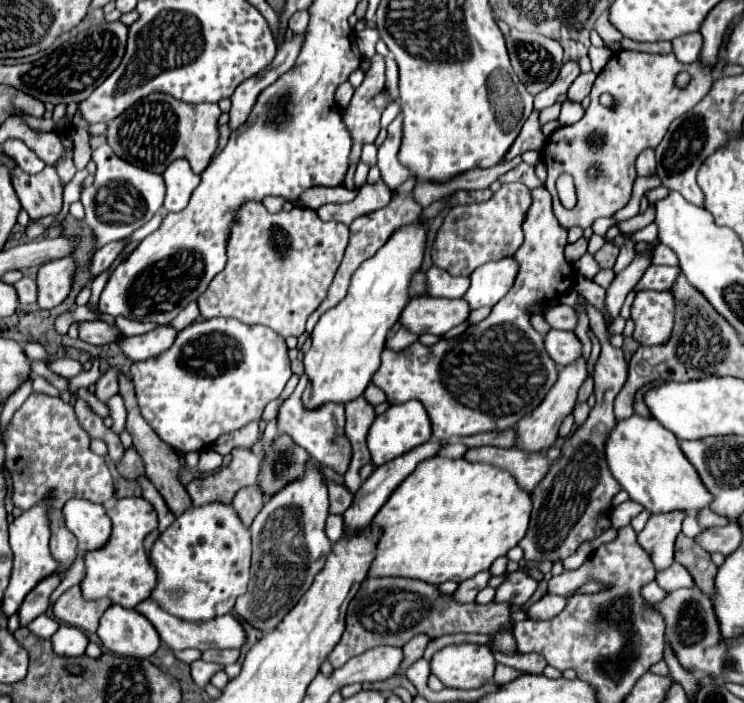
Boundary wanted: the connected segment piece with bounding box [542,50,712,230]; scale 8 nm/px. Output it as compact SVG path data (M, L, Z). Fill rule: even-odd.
M622 50L612 54L604 70L598 74L594 88L590 92L590 106L584 118L572 126L558 128L546 142L542 152L542 162L548 168L546 190L552 194L552 212L558 224L566 230L572 226L590 228L596 218L610 218L620 208L624 208L632 198L632 186L636 180L636 156L644 148L656 148L664 138L664 132L676 116L692 110L712 86L710 70L700 62L680 64L672 54L648 54ZM688 72L690 82L686 88L676 86L676 76ZM608 92L614 96L618 106L614 110L604 108L598 98ZM596 166L600 174L592 182L588 178L588 168ZM568 172L574 176L578 202L572 210L560 204L556 192L556 178Z

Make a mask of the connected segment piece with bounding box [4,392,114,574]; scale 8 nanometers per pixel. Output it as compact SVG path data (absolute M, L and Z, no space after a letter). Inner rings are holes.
M32 392L28 400L14 412L12 420L8 422L4 430L4 442L6 442L6 470L12 478L12 502L16 508L26 512L26 508L36 506L44 498L48 498L48 520L50 520L50 552L54 560L60 562L60 574L68 570L68 566L76 558L76 538L68 536L68 528L64 524L62 508L66 500L70 498L84 498L90 502L104 504L112 500L114 488L112 488L112 476L108 472L108 466L102 456L94 454L90 450L90 434L80 426L74 406L70 402L64 402L62 398L52 398L40 392Z

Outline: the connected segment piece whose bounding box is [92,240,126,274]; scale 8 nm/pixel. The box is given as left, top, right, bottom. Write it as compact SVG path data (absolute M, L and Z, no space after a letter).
M116 240L116 242L100 248L92 262L92 274L100 274L100 272L108 270L110 264L124 252L124 248L126 248L126 240Z

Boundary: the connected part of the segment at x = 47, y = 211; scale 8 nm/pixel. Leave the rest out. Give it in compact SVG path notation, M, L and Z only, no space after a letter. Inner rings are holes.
M16 166L10 176L14 178L12 186L20 198L20 204L32 220L54 216L62 210L64 184L58 178L54 166L46 166L40 174L34 176L26 174L20 166Z

